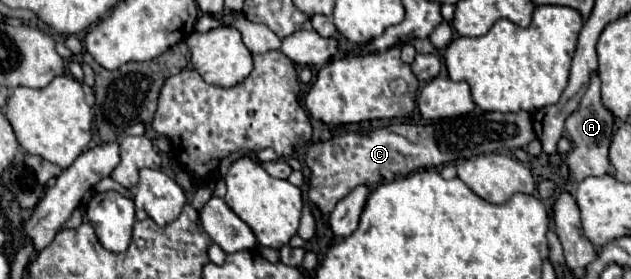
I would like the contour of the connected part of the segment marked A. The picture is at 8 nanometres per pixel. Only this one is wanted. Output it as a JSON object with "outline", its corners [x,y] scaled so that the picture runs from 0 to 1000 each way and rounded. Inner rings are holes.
{"outline":[[[946,262],[937,269],[933,312],[914,384],[911,405],[905,405],[895,434],[895,470],[908,513],[905,541],[895,563],[895,599],[902,613],[902,649],[924,649],[927,634],[937,627],[962,627],[968,620],[968,584],[965,584],[965,520],[971,498],[971,455],[975,455],[975,412],[956,376],[952,362],[952,326],[949,326],[949,276]]]}

